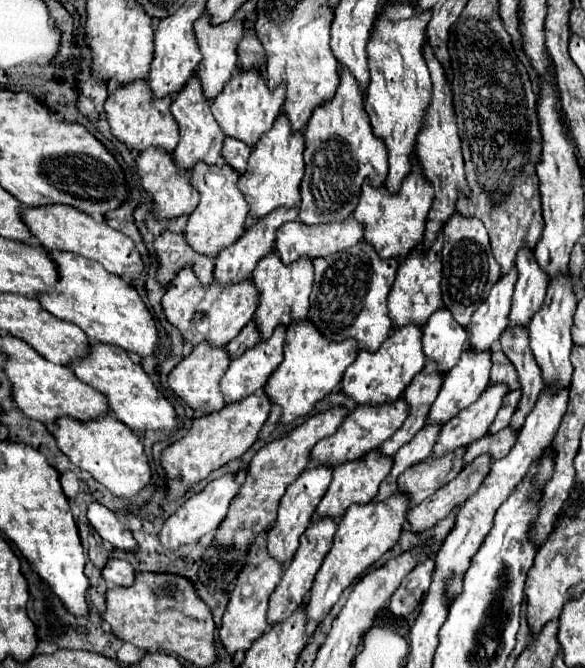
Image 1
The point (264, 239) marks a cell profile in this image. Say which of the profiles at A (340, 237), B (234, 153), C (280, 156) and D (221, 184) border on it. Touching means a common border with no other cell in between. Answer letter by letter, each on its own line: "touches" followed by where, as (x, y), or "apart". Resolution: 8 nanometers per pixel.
A: touches (279, 227)
B: apart
C: touches (278, 208)
D: touches (230, 245)

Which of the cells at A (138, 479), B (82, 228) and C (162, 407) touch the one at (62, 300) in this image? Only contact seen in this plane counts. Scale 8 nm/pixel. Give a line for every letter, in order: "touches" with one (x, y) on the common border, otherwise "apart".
A: apart
B: touches (97, 262)
C: touches (110, 344)

